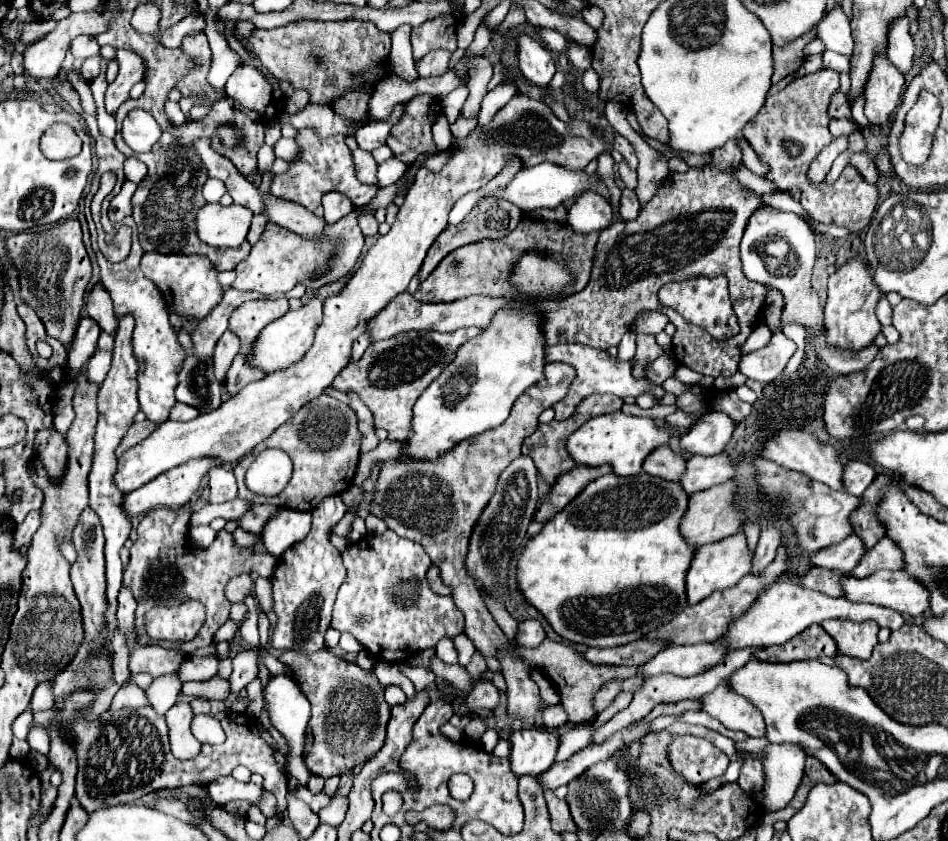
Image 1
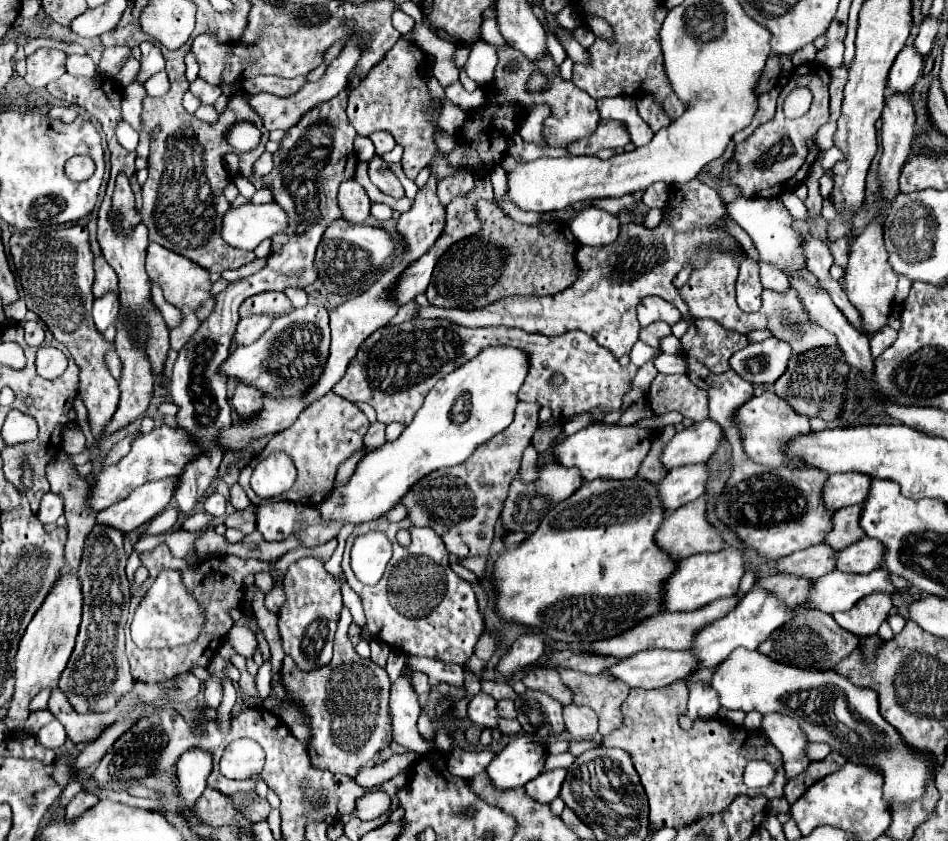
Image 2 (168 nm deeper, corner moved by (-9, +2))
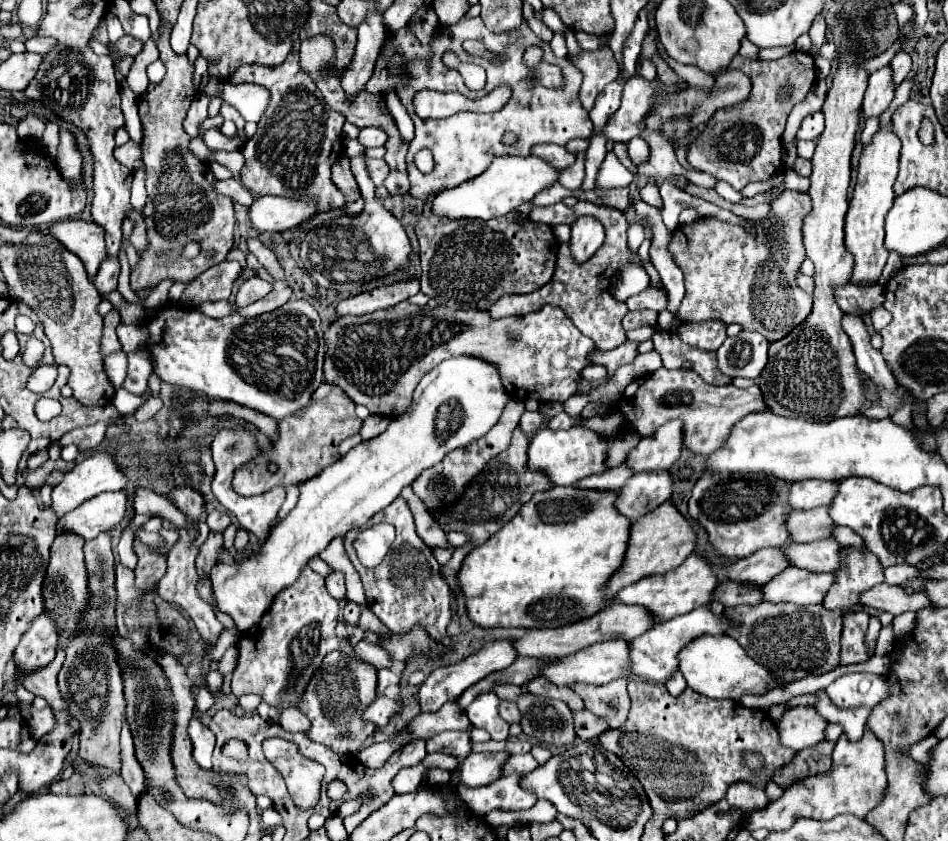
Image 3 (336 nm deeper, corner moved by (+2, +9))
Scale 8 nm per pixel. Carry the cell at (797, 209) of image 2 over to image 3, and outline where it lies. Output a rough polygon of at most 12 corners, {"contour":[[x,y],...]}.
{"contour":[[717,180],[714,190],[732,203],[745,198],[728,183]]}

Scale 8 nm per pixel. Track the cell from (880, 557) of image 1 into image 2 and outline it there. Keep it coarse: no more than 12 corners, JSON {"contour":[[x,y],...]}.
{"contour":[[861,538],[835,554],[837,570],[869,574],[883,566],[883,544]]}

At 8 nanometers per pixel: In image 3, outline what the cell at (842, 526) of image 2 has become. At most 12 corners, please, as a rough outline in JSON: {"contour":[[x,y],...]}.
{"contour":[[830,507],[792,511],[790,541],[812,543],[834,531]]}

